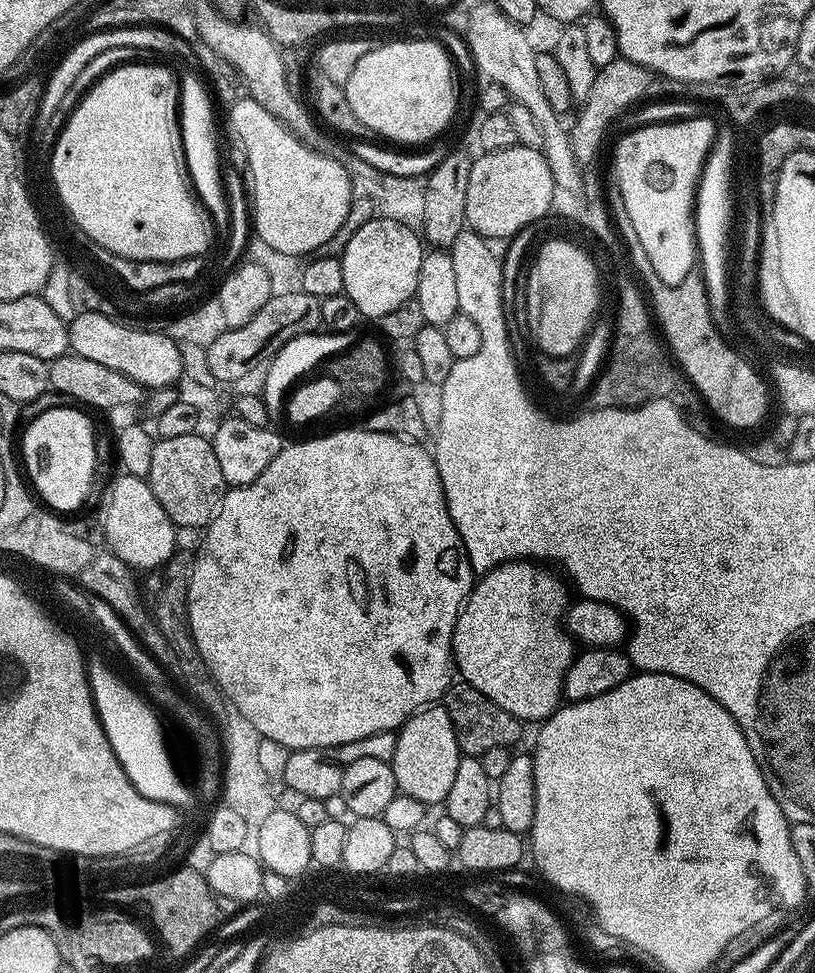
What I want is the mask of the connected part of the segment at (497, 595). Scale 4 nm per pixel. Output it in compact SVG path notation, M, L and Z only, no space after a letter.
M511 560L483 573L473 583L452 631L452 654L459 675L461 672L467 683L486 694L486 698L498 702L502 710L510 710L510 714L522 722L543 722L556 711L562 700L564 675L574 655L574 641L563 621L570 603L569 589L565 581L559 575L556 577L551 570L551 567L540 562Z

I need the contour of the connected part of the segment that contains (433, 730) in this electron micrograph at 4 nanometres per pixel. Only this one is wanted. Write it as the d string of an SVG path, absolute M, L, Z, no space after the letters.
M443 703L421 708L409 716L396 732L396 749L390 763L397 789L410 794L410 798L418 798L418 802L425 806L443 805L446 794L450 794L461 755L454 738L454 726L450 726L450 714L446 714Z

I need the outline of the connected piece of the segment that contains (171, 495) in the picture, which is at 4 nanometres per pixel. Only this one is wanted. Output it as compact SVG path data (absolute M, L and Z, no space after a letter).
M199 431L191 432L190 434L182 434L179 438L166 438L165 440L157 439L153 446L153 453L150 459L150 470L146 477L150 490L154 490L154 498L158 498L158 502L162 502L162 510L166 510L166 514L172 519L173 524L177 529L188 530L184 528L197 528L197 530L203 529L207 524L216 517L216 512L220 509L220 503L224 497L226 491L226 485L222 478L222 466L218 466L218 454L214 454L214 446L211 439L207 435L200 436Z

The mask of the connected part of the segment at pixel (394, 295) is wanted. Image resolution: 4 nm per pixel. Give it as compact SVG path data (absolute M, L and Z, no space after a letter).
M373 218L350 238L340 256L345 296L358 306L361 317L379 321L382 314L413 299L418 286L418 270L426 255L425 245L416 228L407 228L393 220Z

